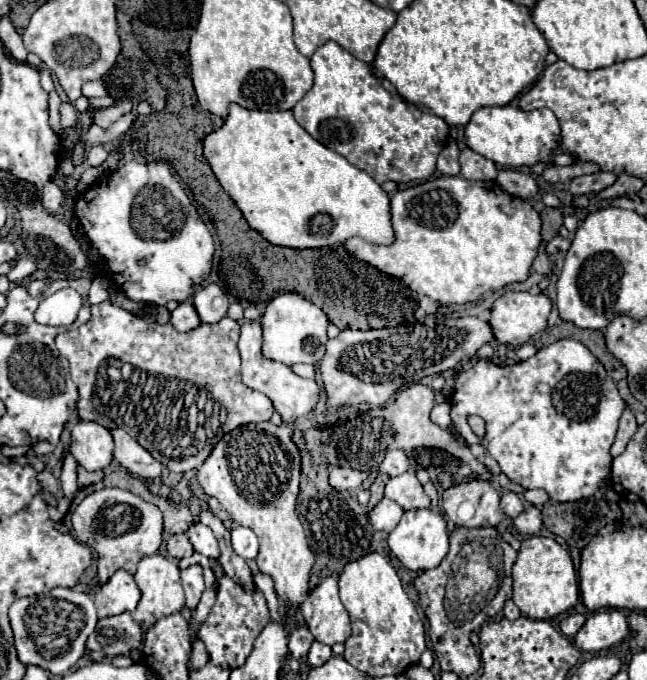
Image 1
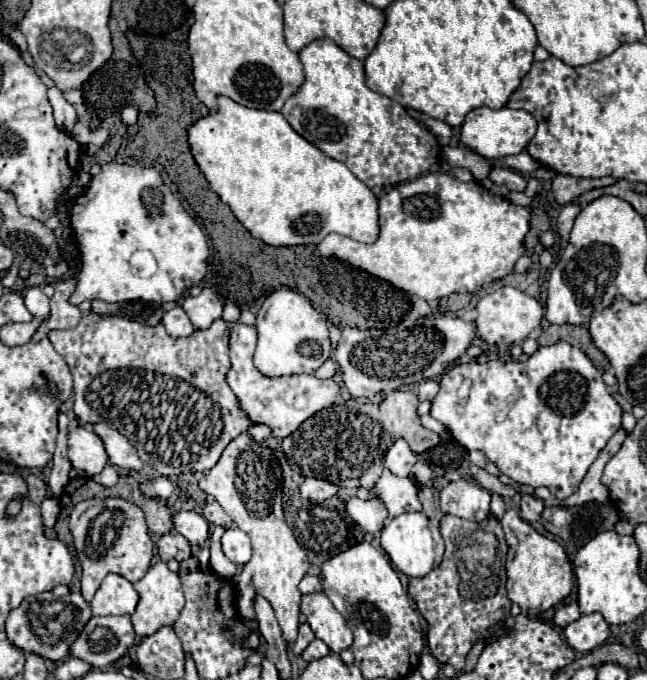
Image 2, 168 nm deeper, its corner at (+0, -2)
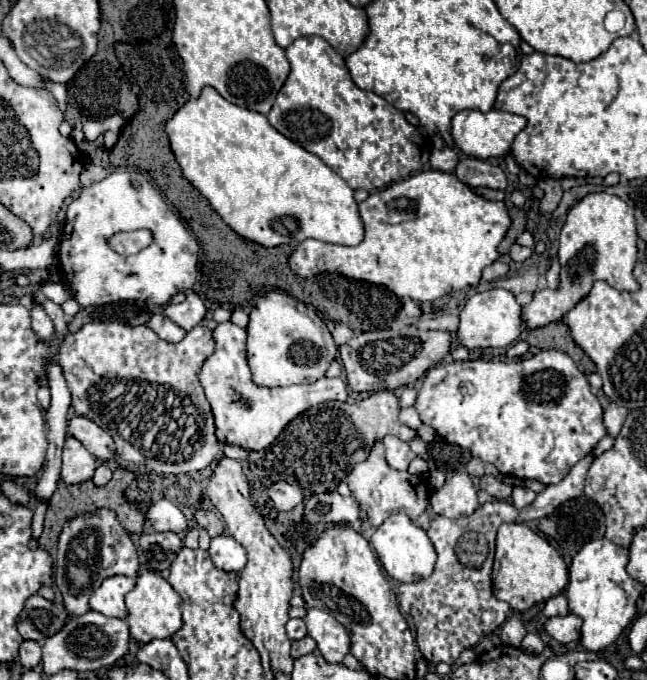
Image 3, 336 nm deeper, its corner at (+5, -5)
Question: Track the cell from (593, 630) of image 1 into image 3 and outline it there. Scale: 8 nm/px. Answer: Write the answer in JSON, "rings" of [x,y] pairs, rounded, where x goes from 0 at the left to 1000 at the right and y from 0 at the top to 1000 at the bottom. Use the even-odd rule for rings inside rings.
{"rings":[[[879,901],[873,907],[849,907],[839,916],[839,925],[845,928],[845,934],[852,934],[858,943],[864,946],[883,946],[895,940],[895,928],[898,928],[901,910]]]}

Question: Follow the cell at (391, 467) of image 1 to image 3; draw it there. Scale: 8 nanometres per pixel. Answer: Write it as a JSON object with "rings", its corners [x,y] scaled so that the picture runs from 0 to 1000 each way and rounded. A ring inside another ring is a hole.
{"rings":[[[598,640],[592,646],[595,651],[595,660],[598,660],[598,681],[607,687],[607,690],[617,690],[617,693],[626,693],[635,681],[635,675],[641,672],[641,666],[632,660],[632,651],[620,649],[617,643],[607,643],[607,640]]]}

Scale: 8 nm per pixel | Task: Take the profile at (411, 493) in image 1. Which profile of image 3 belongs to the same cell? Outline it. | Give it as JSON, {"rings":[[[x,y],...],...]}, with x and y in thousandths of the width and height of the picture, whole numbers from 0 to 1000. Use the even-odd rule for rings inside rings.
{"rings":[[[580,649],[580,654],[573,657],[567,675],[552,681],[546,687],[546,693],[536,699],[533,707],[536,707],[539,719],[543,719],[543,728],[555,737],[567,769],[577,772],[577,775],[586,775],[611,751],[626,751],[635,766],[645,766],[645,760],[663,743],[657,710],[648,701],[635,699],[632,693],[604,690],[598,684],[598,678],[595,678],[595,657],[592,657],[589,649]]]}

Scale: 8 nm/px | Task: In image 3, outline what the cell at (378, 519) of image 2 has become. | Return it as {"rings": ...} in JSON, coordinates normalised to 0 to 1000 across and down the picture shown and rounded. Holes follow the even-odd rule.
{"rings":[[[521,722],[471,731],[468,760],[481,772],[546,772],[555,766],[555,740],[546,731],[530,731]]]}

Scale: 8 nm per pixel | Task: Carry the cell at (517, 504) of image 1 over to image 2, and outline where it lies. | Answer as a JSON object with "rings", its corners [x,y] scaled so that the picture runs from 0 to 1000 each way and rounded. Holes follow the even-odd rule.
{"rings":[[[794,747],[782,750],[773,771],[779,776],[782,797],[788,803],[785,826],[782,826],[785,879],[807,894],[810,906],[832,906],[850,897],[853,891],[866,888],[884,871],[884,862],[887,862],[884,829],[872,806],[859,794],[850,794],[832,785],[819,771],[813,771],[804,762],[804,756]]]}

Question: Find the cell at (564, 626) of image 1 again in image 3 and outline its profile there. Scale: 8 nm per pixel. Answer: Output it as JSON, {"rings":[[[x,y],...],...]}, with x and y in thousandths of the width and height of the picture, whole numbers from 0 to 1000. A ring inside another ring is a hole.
{"rings":[[[864,872],[864,875],[858,875],[858,878],[849,878],[845,884],[842,884],[842,893],[839,893],[839,904],[842,907],[861,907],[861,904],[876,904],[879,899],[876,899],[876,881],[873,881],[873,875],[870,872]]]}

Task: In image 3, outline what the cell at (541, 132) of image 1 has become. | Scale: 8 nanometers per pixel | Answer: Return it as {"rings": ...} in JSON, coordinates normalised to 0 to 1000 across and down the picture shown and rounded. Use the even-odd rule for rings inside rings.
{"rings":[[[759,160],[753,166],[747,163],[709,163],[697,175],[697,199],[703,213],[728,231],[740,234],[759,234],[759,231],[777,231],[787,225],[787,216],[796,204],[796,199],[815,184],[815,175],[805,169],[793,169],[784,163]]]}

